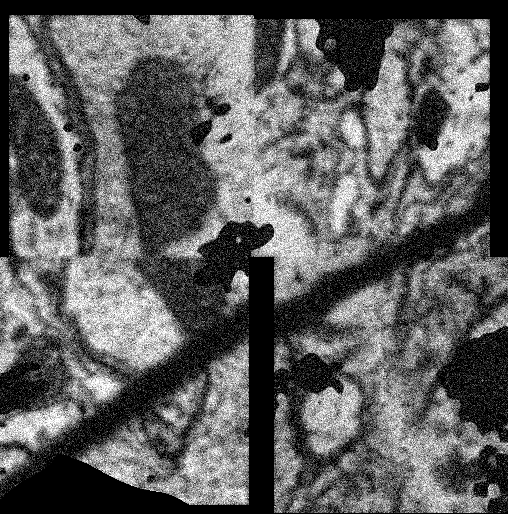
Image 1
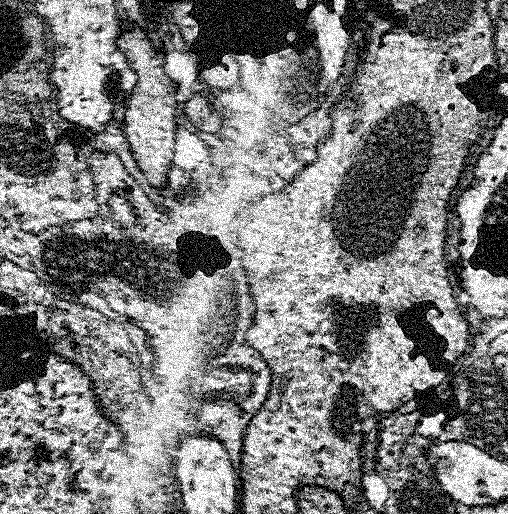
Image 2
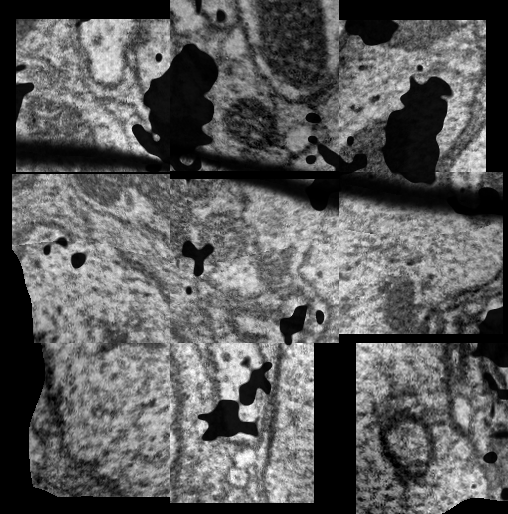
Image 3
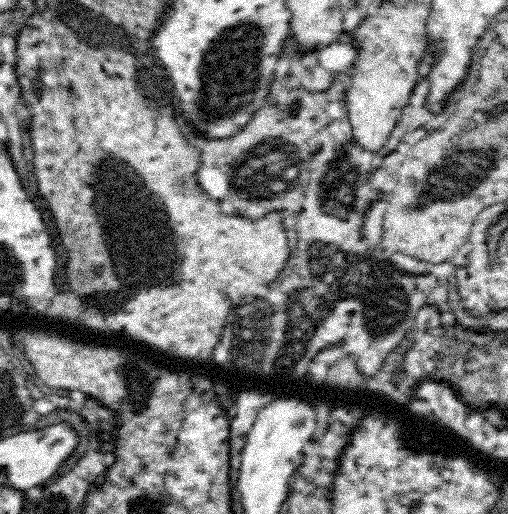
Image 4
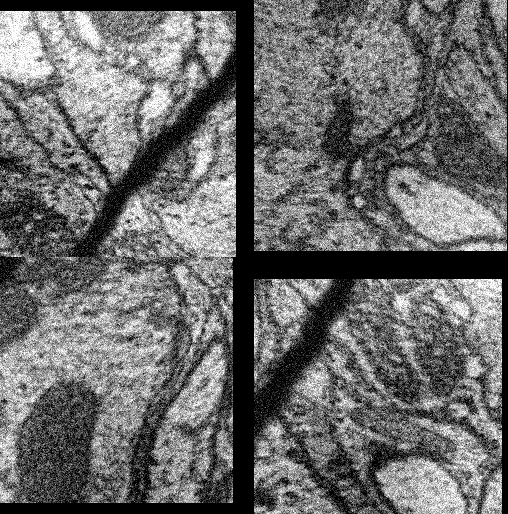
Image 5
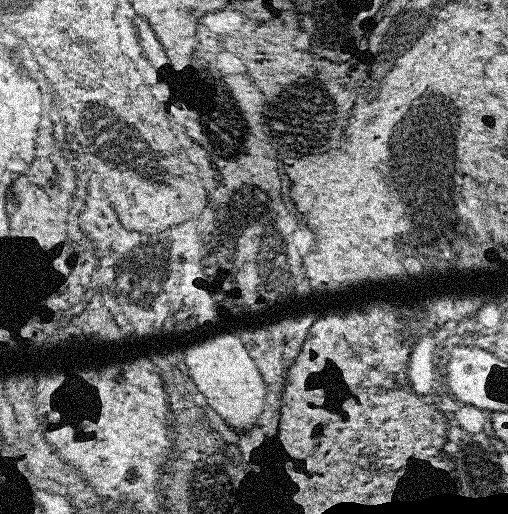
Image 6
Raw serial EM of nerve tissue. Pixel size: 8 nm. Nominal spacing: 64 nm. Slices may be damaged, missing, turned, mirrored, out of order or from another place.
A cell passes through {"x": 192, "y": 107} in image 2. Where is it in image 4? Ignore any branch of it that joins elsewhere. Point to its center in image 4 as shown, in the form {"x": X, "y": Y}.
{"x": 311, "y": 77}

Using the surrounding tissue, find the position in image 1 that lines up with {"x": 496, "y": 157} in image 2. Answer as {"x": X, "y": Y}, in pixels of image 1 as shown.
{"x": 44, "y": 84}

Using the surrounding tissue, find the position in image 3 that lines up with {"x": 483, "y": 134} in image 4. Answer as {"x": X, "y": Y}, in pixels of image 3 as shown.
{"x": 55, "y": 96}

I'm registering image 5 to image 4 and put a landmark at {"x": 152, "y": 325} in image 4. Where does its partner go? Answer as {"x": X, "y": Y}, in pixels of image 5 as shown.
{"x": 303, "y": 42}

